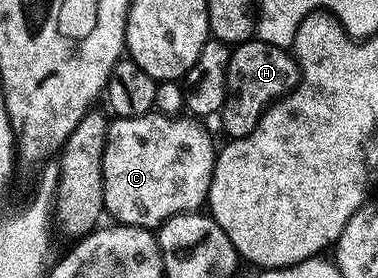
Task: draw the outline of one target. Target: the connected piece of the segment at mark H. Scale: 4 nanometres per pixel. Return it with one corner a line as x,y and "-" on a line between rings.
259,40
241,42
232,50
228,61
228,95
218,121
224,125
229,139
245,138
258,124
264,111
278,98
283,98
300,82
300,67
283,46

